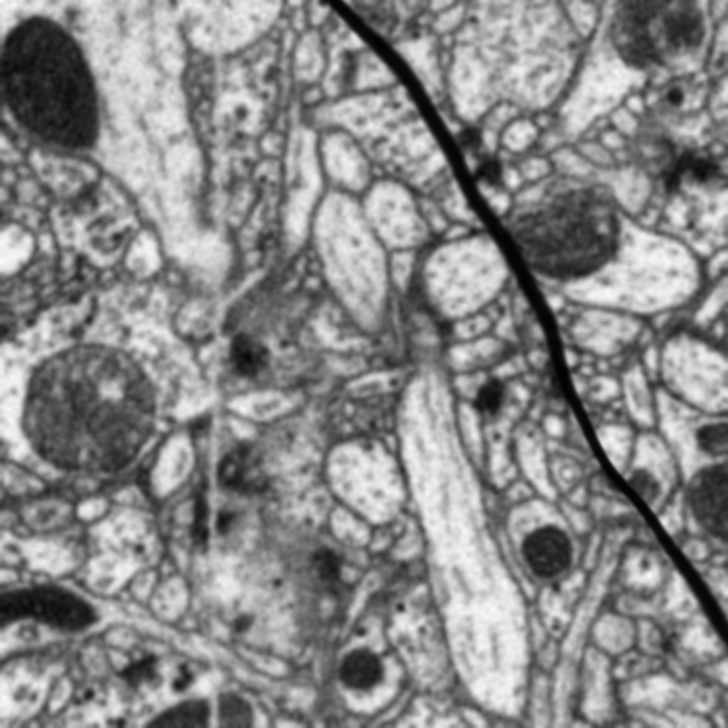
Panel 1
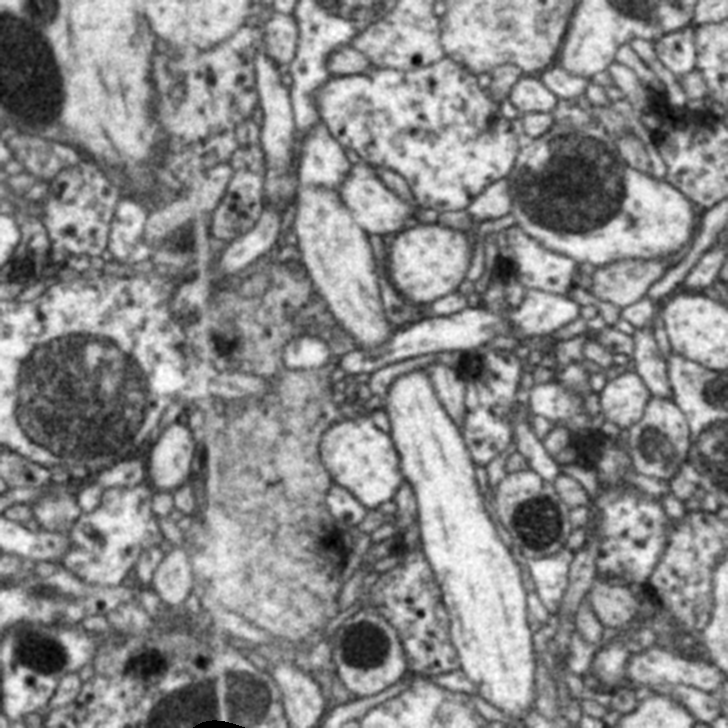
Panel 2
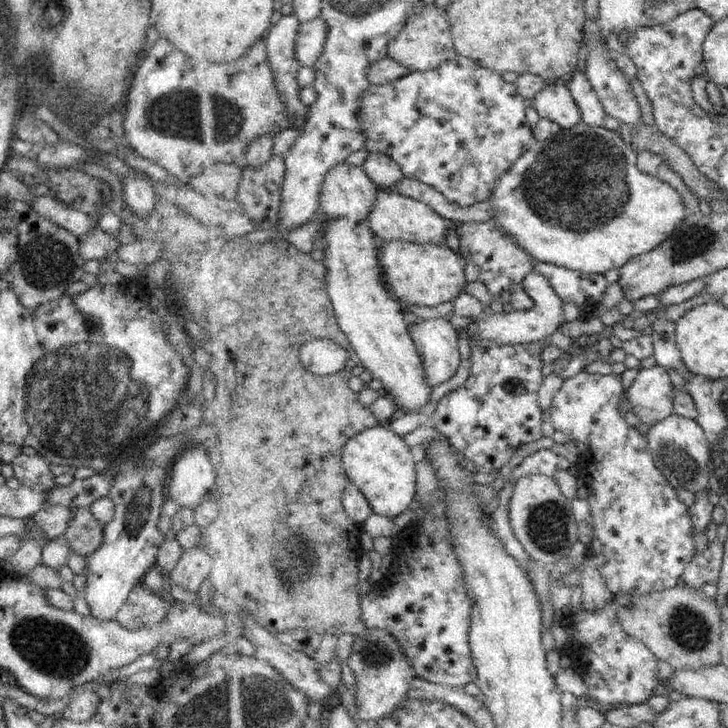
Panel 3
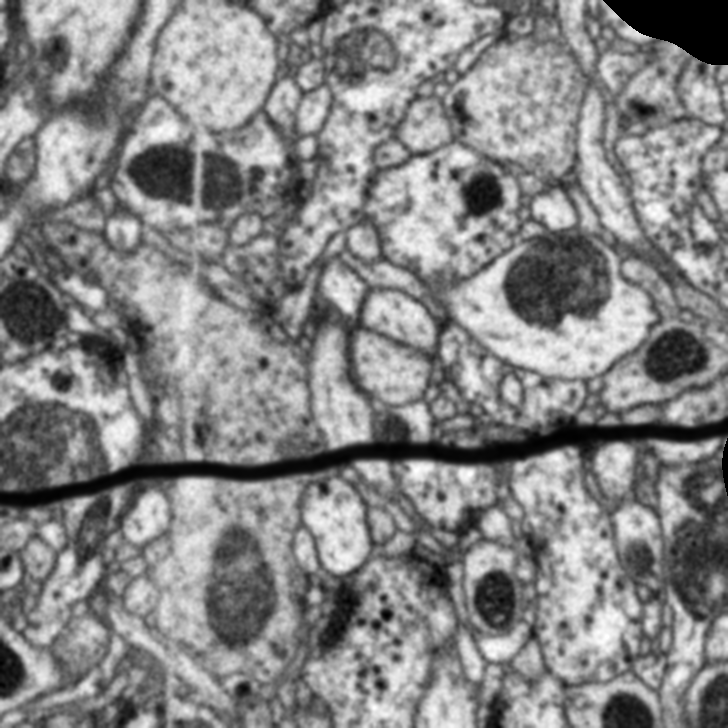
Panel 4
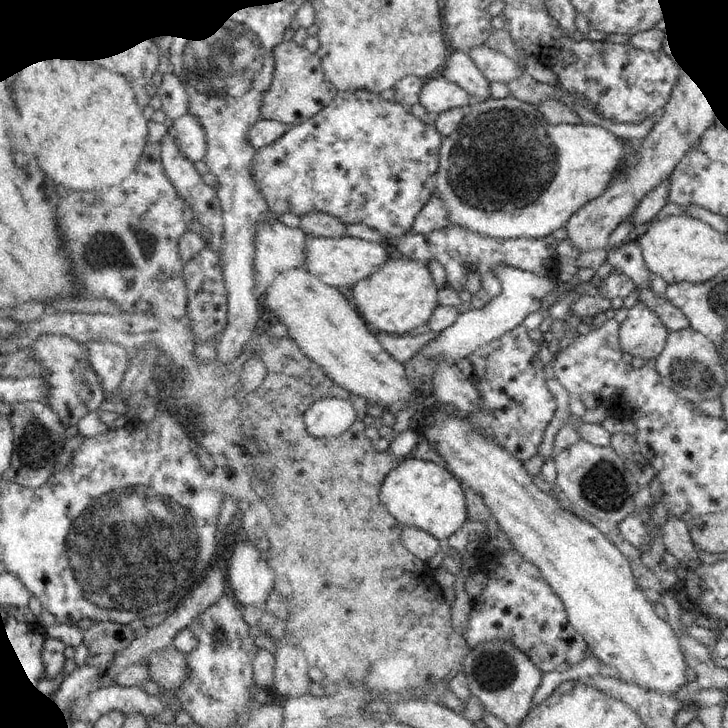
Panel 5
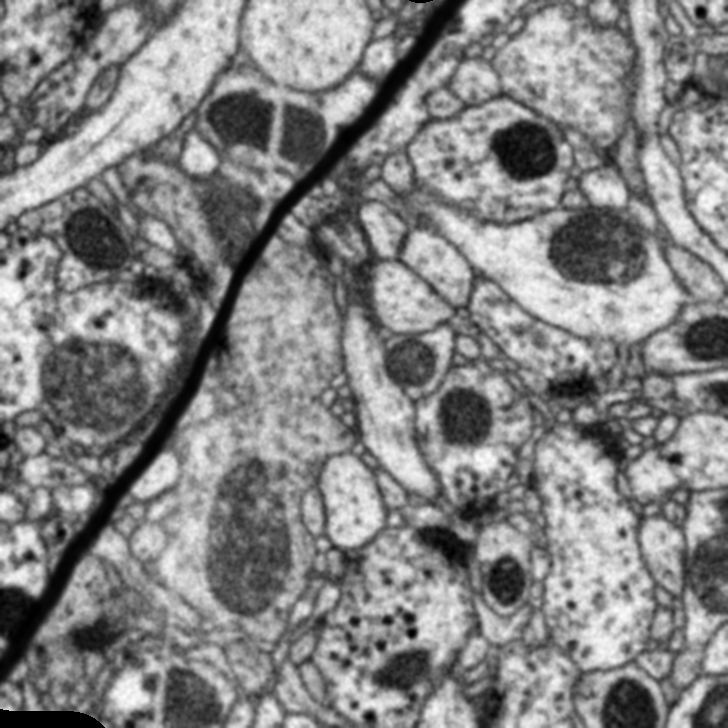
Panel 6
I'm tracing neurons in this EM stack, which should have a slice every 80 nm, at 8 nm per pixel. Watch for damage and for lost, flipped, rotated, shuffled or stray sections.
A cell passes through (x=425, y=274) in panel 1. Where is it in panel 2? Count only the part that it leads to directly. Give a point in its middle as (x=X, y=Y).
(x=428, y=262)

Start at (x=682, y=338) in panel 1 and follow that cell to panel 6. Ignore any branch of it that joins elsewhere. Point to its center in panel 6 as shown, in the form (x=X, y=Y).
(x=710, y=451)

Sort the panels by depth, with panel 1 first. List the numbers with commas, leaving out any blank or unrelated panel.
1, 2, 5, 3, 4, 6

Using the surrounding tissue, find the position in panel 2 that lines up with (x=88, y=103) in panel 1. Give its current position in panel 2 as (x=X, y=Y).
(x=62, y=97)

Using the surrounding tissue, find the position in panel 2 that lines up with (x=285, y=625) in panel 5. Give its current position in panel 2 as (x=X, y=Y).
(x=187, y=525)

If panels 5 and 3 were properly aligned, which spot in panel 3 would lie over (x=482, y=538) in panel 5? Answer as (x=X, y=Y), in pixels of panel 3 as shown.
(x=417, y=527)

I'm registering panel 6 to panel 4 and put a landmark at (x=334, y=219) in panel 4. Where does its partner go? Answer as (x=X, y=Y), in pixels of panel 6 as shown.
(x=372, y=157)

